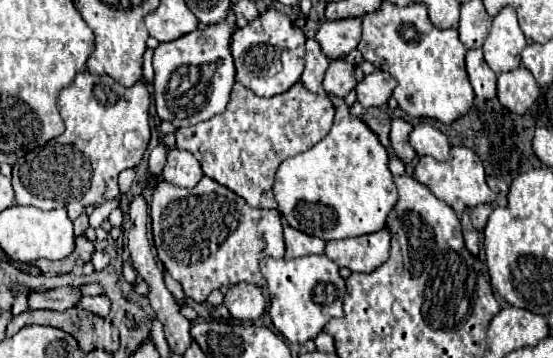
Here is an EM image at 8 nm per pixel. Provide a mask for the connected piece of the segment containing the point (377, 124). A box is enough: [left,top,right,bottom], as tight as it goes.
[350,102,392,152]

